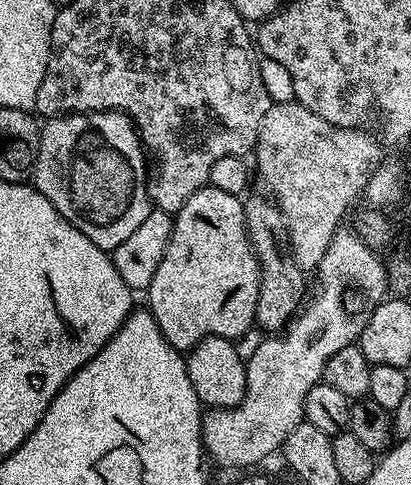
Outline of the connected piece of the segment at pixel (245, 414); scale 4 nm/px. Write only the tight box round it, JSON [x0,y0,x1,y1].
[201,228,386,469]

